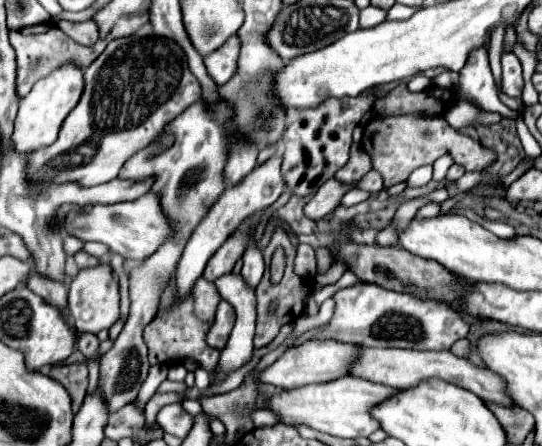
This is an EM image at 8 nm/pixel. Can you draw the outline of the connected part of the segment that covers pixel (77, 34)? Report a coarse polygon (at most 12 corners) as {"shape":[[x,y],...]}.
{"shape":[[60,20],[72,40],[92,46],[98,40],[94,20],[86,22]]}

